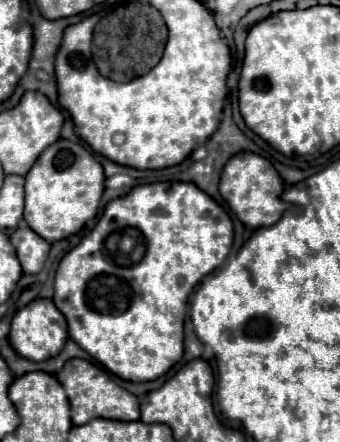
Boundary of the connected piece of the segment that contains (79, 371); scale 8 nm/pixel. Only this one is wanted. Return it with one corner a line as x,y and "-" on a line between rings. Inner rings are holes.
69,359
63,369
57,373
59,383
65,389
65,395
71,403
71,421
73,425
85,425
91,419
117,419
117,421
137,421
139,419
139,401
135,395
119,387
103,369
85,361

